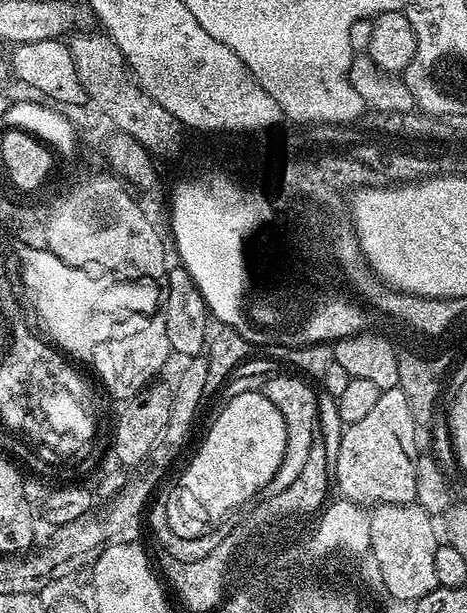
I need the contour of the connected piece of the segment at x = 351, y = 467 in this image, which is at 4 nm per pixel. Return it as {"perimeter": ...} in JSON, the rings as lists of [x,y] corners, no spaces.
{"perimeter":[[[383,389],[380,399],[365,419],[343,428],[336,465],[332,468],[333,476],[338,476],[343,485],[341,496],[346,499],[378,497],[382,493],[382,481],[398,489],[413,491],[418,478],[416,462],[420,457],[417,432],[408,399],[404,399],[404,403],[390,403],[390,389]]]}

